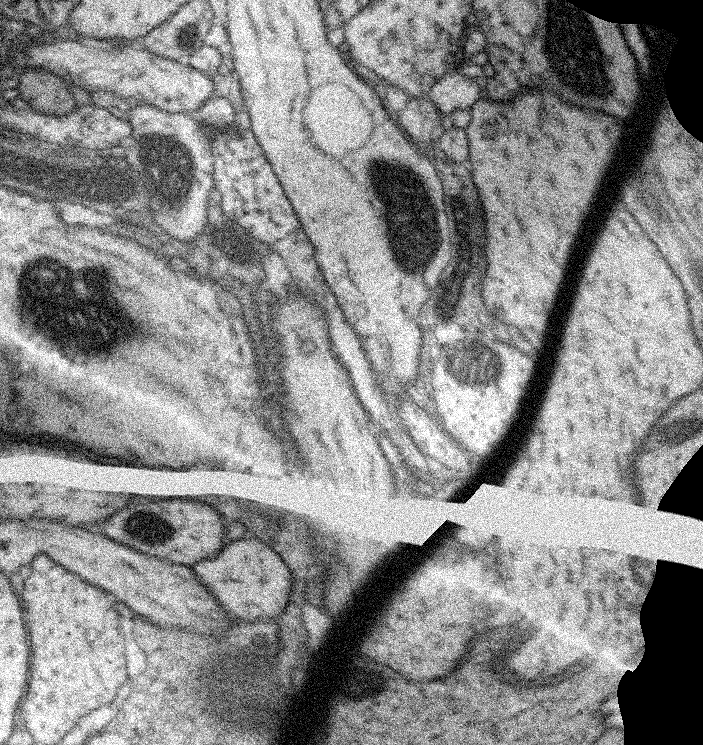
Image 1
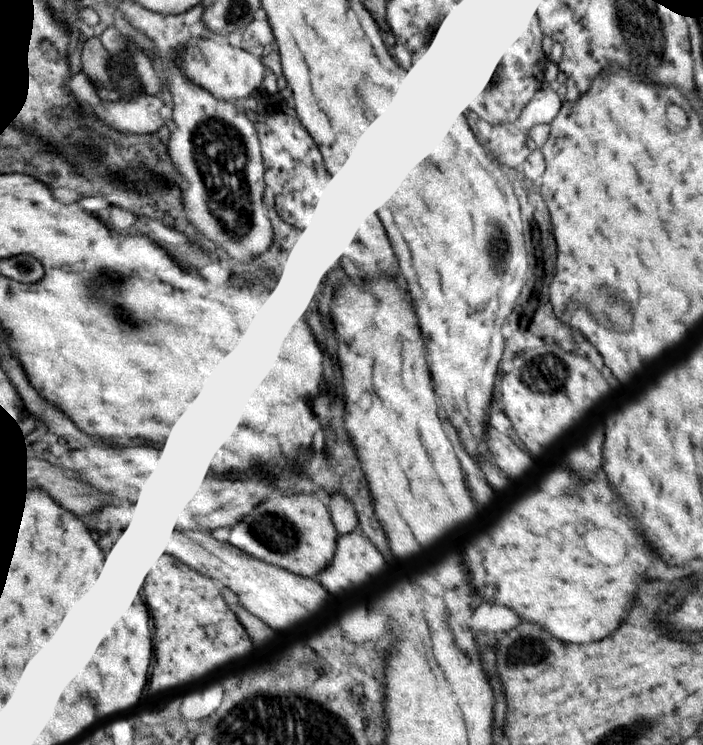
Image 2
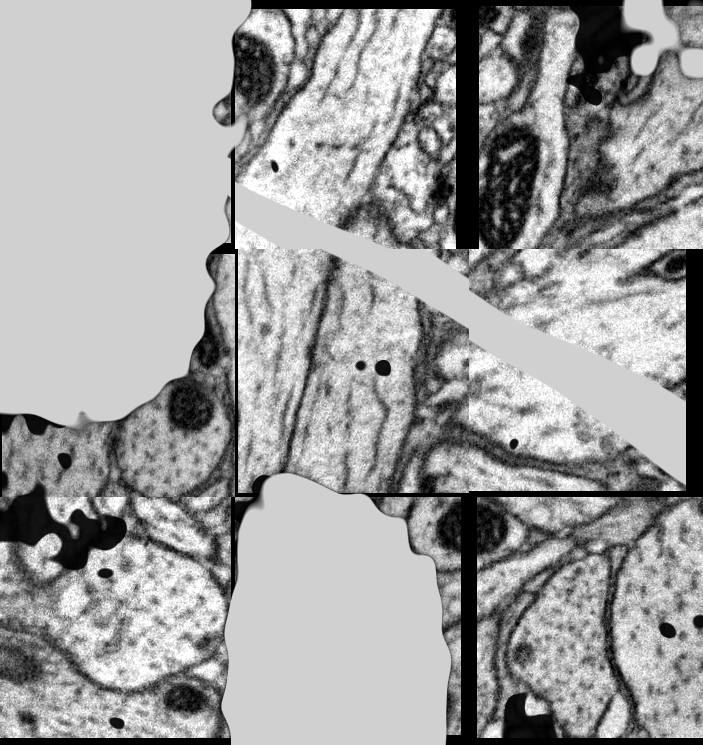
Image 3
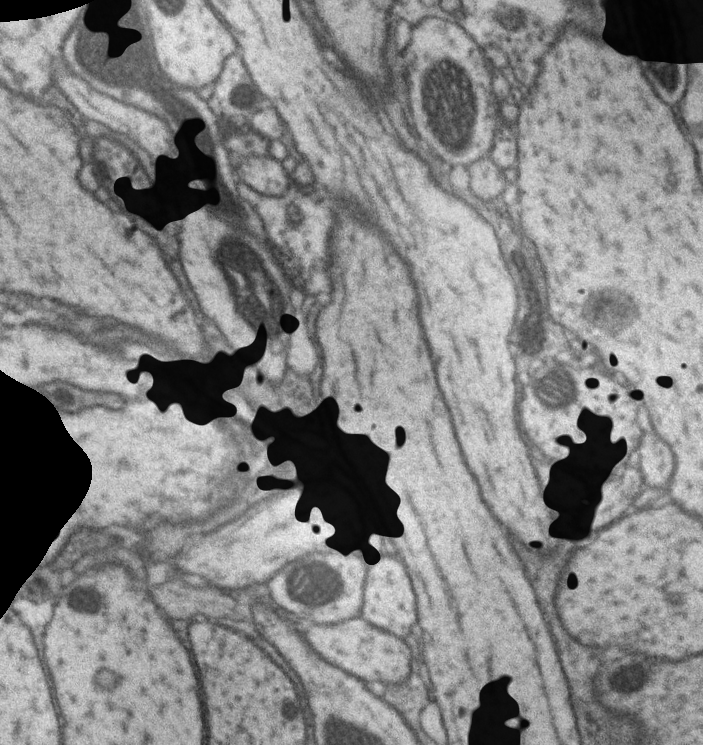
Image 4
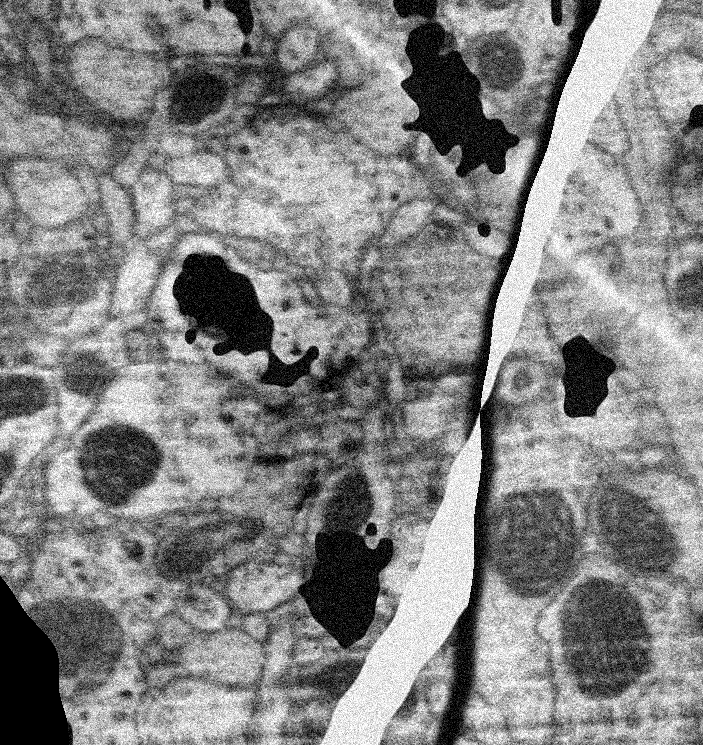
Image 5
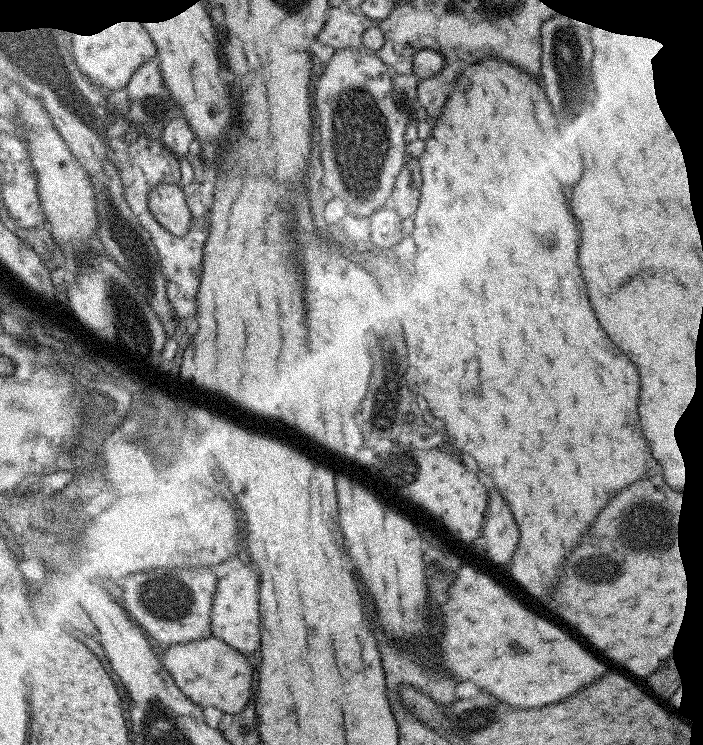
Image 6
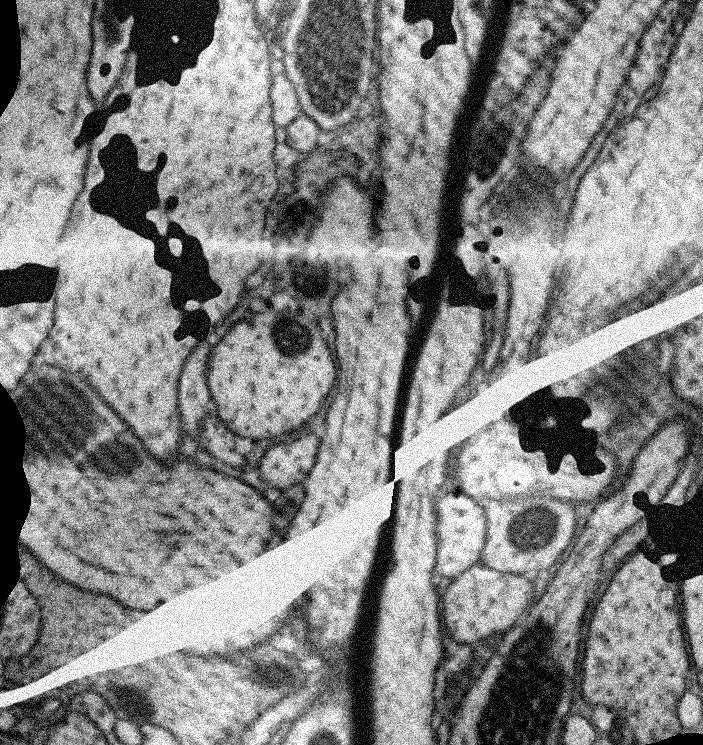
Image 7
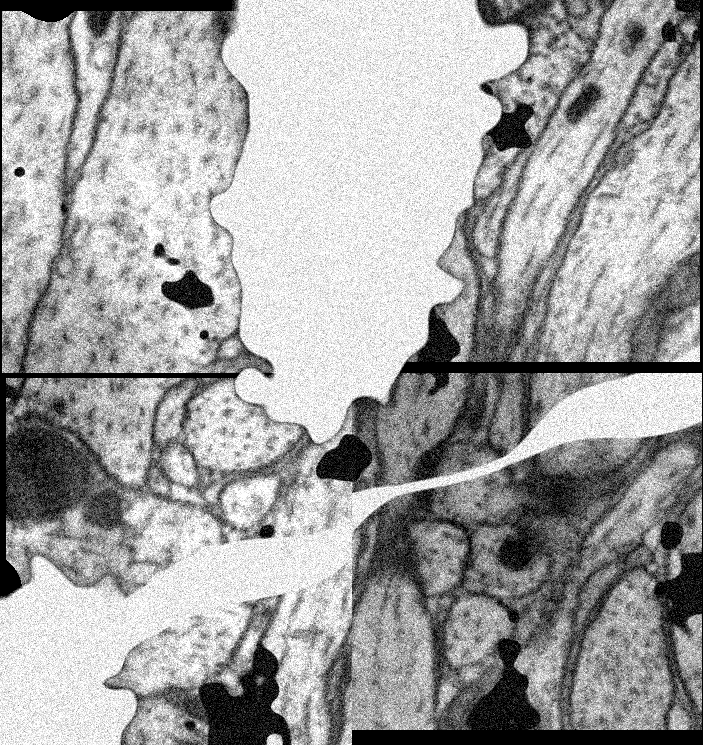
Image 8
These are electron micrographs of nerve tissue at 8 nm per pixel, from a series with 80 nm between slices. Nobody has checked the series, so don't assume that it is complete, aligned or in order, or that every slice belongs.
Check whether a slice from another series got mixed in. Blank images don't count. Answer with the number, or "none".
5

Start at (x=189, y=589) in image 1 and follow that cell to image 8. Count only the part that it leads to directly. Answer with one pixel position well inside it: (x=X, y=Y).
(x=476, y=625)

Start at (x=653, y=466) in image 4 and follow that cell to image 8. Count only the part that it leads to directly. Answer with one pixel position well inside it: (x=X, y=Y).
(x=169, y=418)

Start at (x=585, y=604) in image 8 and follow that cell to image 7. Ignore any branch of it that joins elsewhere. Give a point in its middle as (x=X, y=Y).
(x=627, y=544)

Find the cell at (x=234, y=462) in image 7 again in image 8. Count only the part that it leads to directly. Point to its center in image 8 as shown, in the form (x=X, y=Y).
(x=176, y=463)

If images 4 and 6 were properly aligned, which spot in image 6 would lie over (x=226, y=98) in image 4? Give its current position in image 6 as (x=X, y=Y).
(x=133, y=110)

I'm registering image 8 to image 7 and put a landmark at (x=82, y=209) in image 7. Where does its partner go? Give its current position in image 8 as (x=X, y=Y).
(x=66, y=264)

